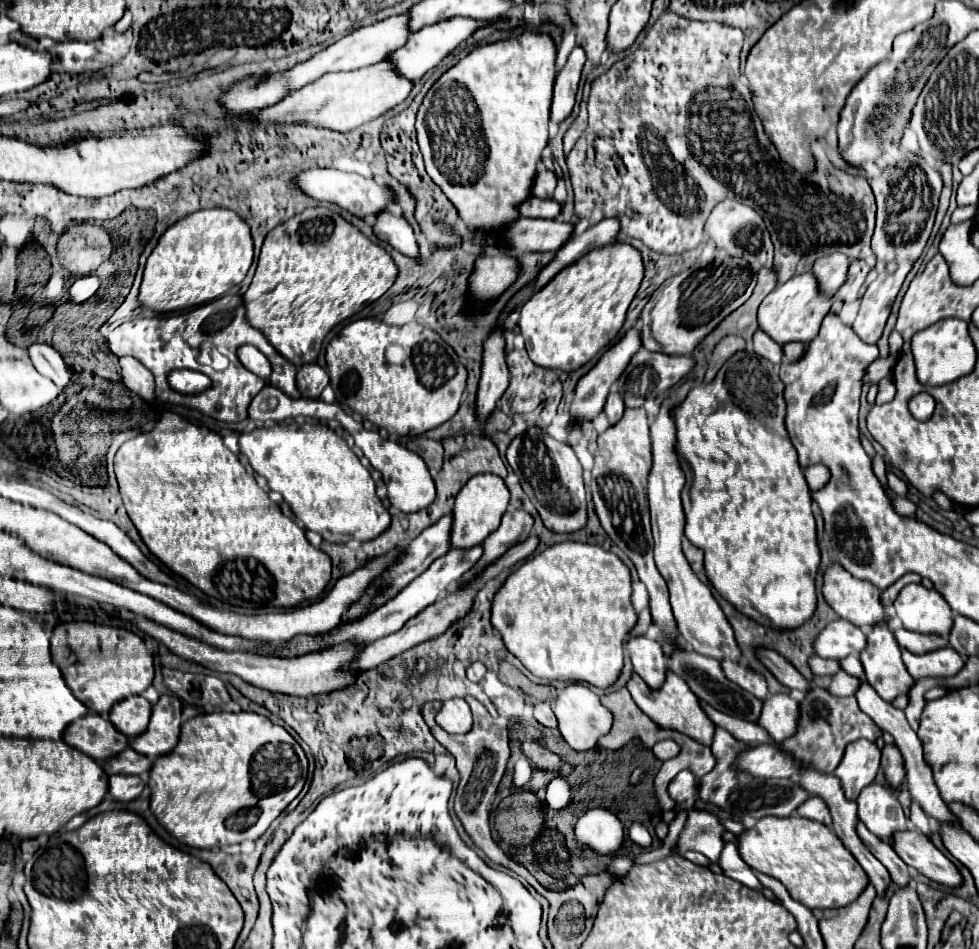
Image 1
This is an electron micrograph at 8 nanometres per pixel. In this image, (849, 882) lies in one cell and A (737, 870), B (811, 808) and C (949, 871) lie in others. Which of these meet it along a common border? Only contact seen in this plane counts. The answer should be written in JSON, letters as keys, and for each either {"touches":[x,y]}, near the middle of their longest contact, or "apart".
{"A":{"touches":[742,857]},"B":{"touches":[814,820]},"C":"apart"}

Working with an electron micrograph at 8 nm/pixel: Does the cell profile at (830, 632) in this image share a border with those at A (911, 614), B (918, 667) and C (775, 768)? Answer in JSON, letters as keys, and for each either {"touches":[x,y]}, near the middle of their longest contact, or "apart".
{"A":"apart","B":"apart","C":"apart"}

